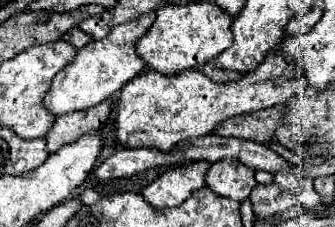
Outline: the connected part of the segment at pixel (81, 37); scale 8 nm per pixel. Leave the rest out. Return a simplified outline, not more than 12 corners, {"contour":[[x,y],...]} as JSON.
{"contour":[[81,28],[67,32],[63,40],[71,42],[75,48],[91,42],[87,32]]}

